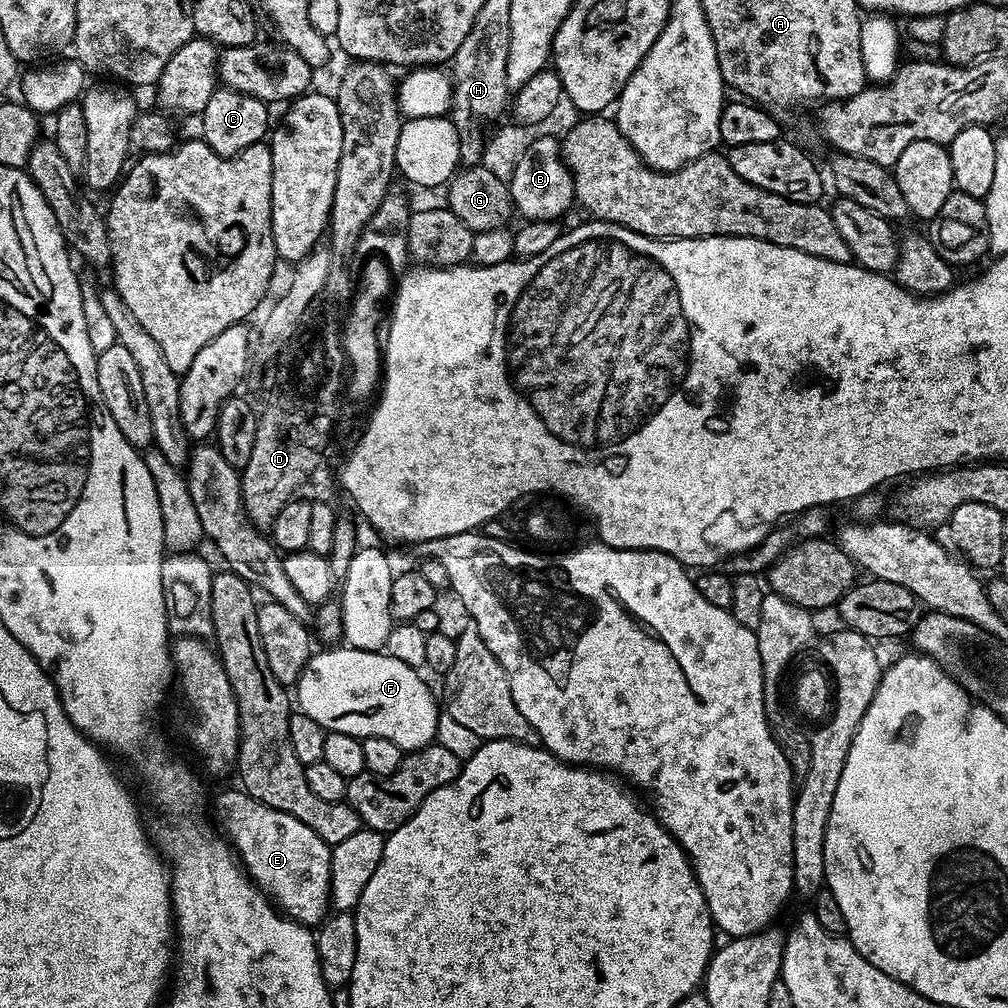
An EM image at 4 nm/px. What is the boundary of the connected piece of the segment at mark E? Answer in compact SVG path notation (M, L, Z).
M236 788L217 798L216 820L244 871L289 920L309 926L323 924L332 898L332 845L318 838L306 822L298 822L298 818L282 814L282 810L274 810Z

